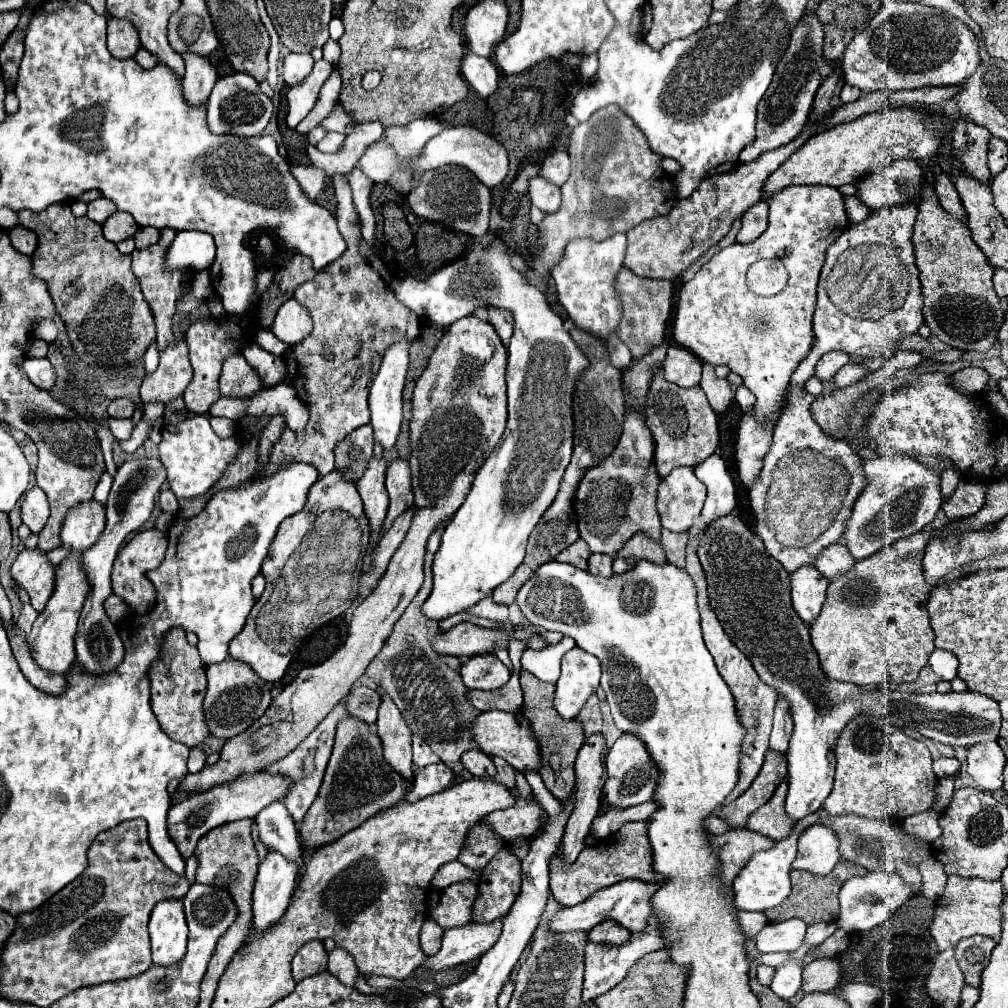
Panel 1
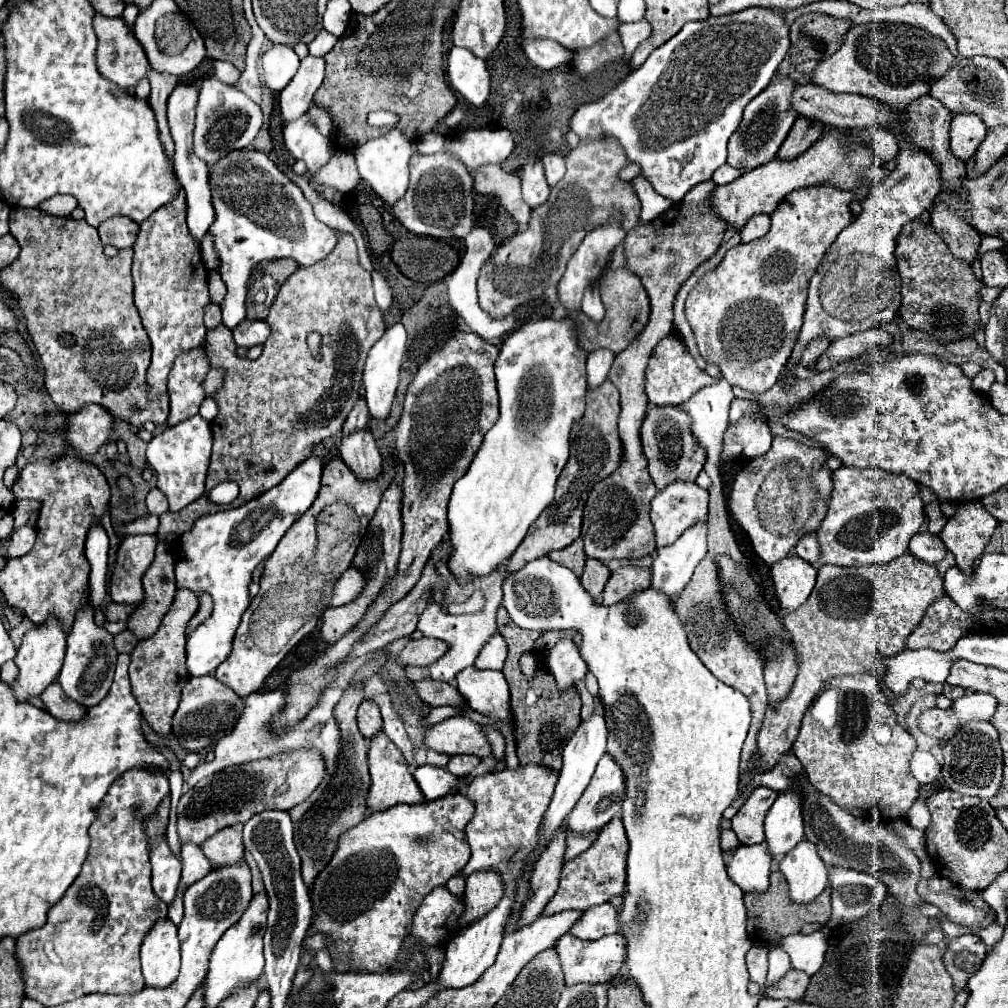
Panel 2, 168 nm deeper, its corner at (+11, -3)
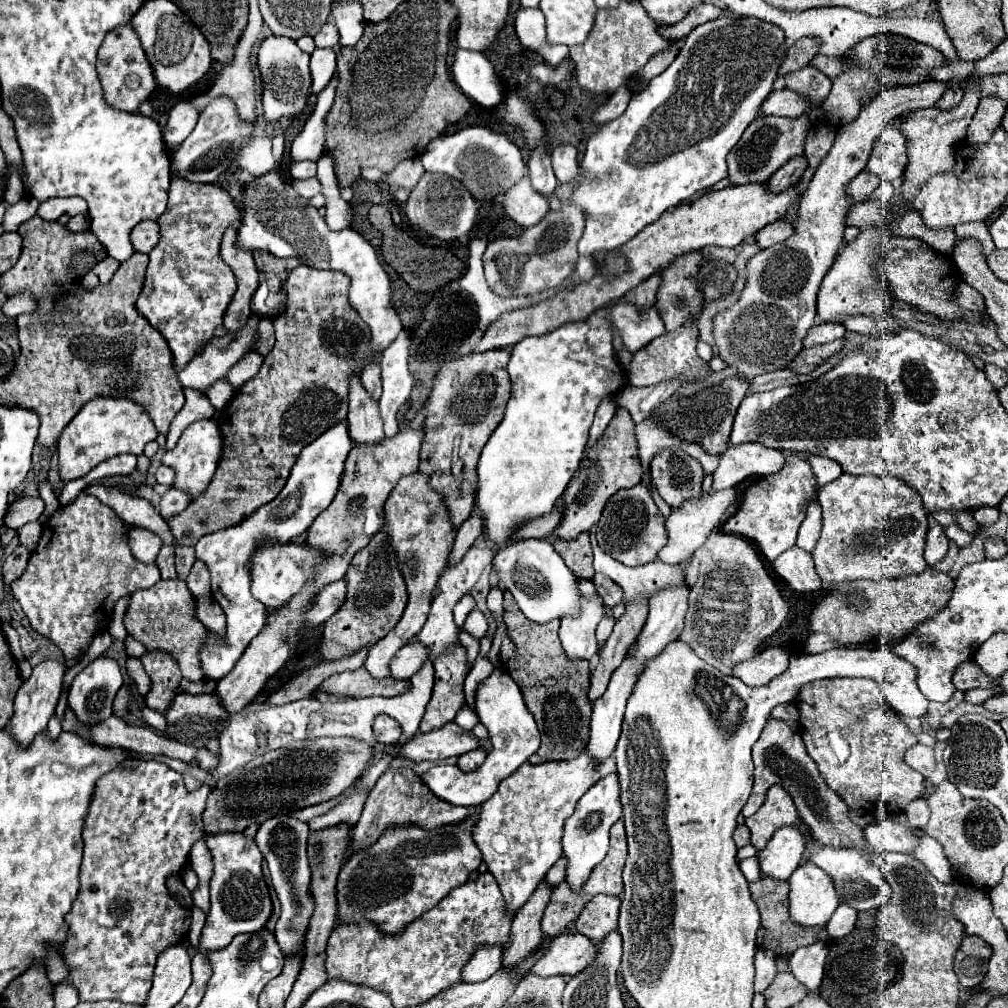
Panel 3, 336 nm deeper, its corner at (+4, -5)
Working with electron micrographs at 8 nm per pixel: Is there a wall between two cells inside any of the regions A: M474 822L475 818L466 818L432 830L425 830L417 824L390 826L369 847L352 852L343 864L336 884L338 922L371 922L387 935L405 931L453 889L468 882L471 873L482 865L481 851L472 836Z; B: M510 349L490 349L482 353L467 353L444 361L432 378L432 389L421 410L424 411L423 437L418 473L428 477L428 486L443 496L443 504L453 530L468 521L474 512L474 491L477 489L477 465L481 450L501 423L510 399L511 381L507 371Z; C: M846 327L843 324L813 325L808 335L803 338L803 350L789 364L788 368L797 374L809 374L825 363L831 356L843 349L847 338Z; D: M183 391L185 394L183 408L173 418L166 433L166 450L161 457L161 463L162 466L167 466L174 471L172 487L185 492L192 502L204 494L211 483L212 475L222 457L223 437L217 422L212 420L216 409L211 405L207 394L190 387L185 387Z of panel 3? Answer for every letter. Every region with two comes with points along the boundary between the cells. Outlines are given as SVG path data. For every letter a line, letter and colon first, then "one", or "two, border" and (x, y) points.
A: one
B: one
C: two, border (844, 336), (840, 336), (825, 344), (803, 348)
D: two, border (211, 420), (200, 419), (191, 422), (182, 431), (173, 447), (166, 450)

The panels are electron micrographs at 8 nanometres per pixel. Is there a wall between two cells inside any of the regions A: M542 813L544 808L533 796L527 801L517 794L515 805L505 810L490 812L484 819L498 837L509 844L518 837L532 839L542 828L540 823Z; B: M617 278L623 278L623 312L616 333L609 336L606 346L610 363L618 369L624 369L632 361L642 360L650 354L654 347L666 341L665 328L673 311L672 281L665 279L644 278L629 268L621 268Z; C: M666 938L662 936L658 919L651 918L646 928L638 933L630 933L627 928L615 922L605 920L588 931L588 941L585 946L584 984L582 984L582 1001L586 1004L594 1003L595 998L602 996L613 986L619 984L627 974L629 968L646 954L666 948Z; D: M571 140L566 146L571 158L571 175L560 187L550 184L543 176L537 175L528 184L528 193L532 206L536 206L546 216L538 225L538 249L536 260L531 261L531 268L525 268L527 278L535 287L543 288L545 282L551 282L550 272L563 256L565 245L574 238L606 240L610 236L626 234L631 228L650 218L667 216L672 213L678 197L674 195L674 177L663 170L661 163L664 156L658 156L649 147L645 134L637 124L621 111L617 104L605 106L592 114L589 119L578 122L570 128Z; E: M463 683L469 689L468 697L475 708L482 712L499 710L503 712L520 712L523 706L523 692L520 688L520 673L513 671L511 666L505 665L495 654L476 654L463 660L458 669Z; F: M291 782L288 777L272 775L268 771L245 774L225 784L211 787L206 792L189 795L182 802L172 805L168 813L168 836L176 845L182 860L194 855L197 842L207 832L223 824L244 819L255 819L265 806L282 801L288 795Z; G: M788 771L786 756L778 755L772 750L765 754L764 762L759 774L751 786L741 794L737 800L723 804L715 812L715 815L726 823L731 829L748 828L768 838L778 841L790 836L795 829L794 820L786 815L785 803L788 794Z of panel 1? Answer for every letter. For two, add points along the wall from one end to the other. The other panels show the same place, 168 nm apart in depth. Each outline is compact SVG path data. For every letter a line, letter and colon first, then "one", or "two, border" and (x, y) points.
A: one
B: two, border (616, 333), (620, 341), (630, 352), (632, 360)
C: two, border (631, 933), (627, 941), (621, 945), (587, 941)
D: two, border (560, 187), (560, 206), (555, 211), (546, 215)
E: two, border (512, 672), (505, 683), (495, 690), (469, 689)
F: one
G: two, border (786, 779), (774, 789), (768, 800), (747, 819), (746, 826)

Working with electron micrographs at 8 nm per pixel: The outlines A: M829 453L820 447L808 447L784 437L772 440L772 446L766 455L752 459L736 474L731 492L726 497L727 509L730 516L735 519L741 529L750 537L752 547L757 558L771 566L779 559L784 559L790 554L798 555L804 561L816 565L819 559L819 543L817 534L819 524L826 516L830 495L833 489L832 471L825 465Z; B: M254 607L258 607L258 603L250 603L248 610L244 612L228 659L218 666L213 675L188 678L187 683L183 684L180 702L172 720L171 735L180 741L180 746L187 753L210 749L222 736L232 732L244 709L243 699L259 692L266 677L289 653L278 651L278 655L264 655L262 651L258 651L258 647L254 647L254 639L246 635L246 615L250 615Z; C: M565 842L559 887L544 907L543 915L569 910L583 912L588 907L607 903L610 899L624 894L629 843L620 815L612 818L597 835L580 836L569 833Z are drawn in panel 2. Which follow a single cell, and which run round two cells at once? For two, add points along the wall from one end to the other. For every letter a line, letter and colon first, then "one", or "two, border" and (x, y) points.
A: two, border (814, 532), (811, 531), (804, 534), (794, 544), (794, 552)
B: two, border (212, 675), (231, 688), (242, 699)
C: two, border (596, 835), (596, 838), (589, 847), (564, 863)

